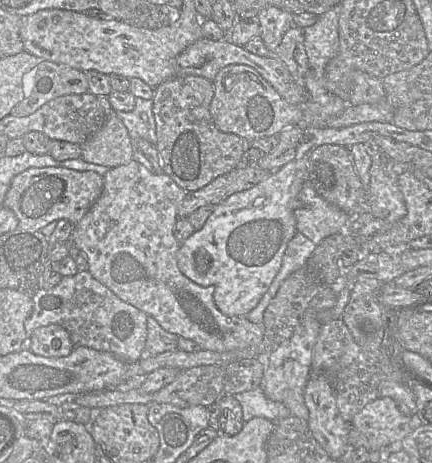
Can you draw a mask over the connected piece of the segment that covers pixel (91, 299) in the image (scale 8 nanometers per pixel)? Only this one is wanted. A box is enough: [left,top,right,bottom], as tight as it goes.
[24,271,147,364]

